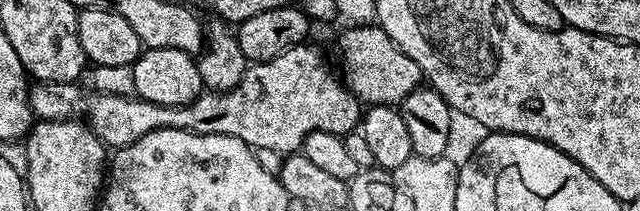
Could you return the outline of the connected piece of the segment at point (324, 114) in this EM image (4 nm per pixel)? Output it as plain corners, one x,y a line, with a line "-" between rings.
304,42
291,45
276,56
263,59
264,62
251,63
247,67
244,78
232,90
204,92
184,107
157,106
147,100
140,100
136,96
130,98
108,92
86,95
79,87
80,84
73,81
68,83
52,82
51,80
35,81
27,89
31,115
38,120
58,121
79,117
86,111
88,114
86,120
91,132
106,147
114,150
138,141
140,137
152,130
172,128
187,129
189,132
196,133
224,134
228,137
240,138
242,142
255,150
276,150
286,156
299,151
304,138
310,133
327,132
344,137
347,133
355,131
359,127
364,111
363,105
350,93
350,89
346,87
345,83
339,77
337,80
330,73
325,58
318,53
317,48
309,44

